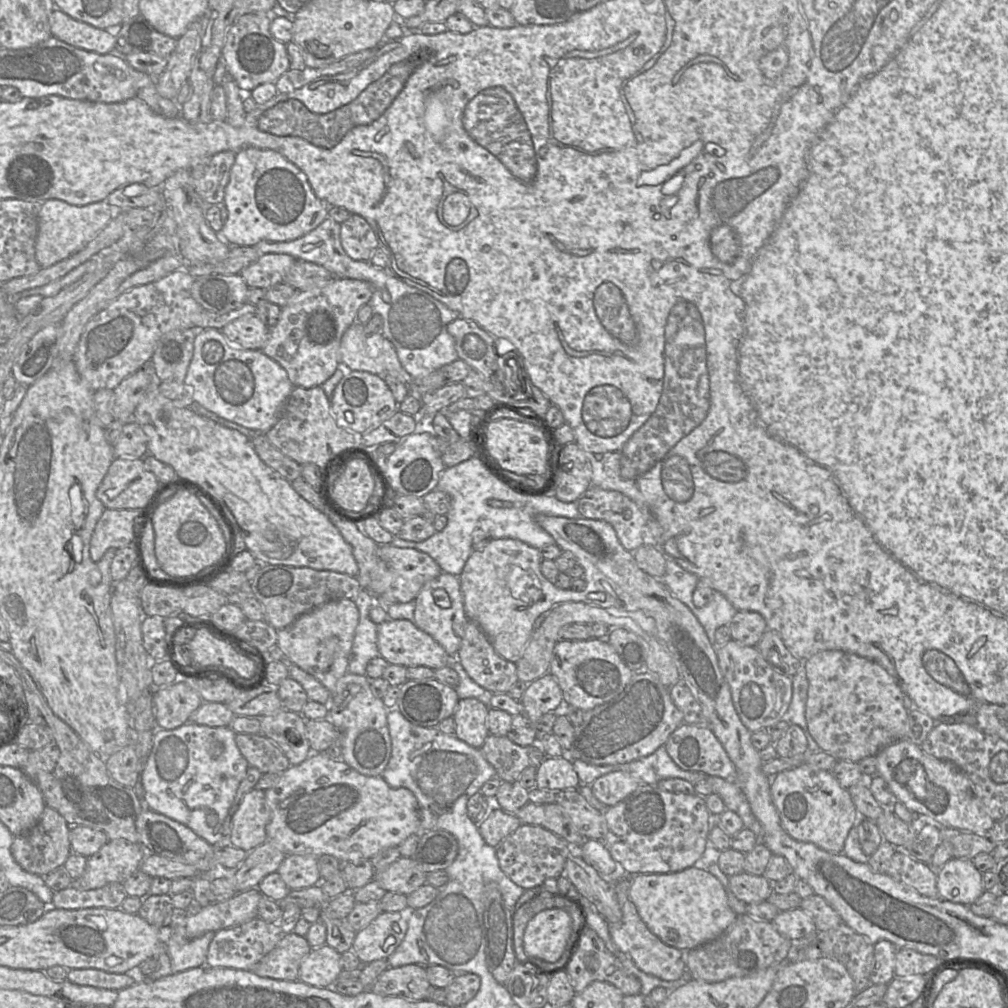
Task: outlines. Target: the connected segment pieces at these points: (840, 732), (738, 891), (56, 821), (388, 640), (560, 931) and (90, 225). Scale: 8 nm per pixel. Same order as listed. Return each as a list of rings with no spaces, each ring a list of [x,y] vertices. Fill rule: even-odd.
[[[824,650],[805,660],[804,669],[808,680],[806,723],[811,736],[823,752],[838,761],[858,763],[904,738],[911,706],[896,678],[879,663],[840,650]]]
[[[746,872],[729,876],[729,887],[736,898],[746,904],[766,901],[773,893],[772,882],[766,877]]]
[[[45,806],[39,821],[28,832],[14,837],[12,856],[25,871],[44,877],[63,866],[72,853],[69,832],[70,826],[65,819],[53,808]]]
[[[387,618],[376,625],[379,655],[389,664],[404,667],[424,666],[436,670],[445,666],[452,666],[452,661],[456,658],[450,656],[439,643],[410,620]]]
[[[561,908],[544,910],[527,924],[523,935],[523,949],[529,962],[537,967],[557,962],[570,940],[571,925],[567,912]]]
[[[59,199],[42,202],[35,242],[35,258],[40,267],[50,267],[82,250],[110,222],[115,212],[106,200],[84,206],[71,205]]]

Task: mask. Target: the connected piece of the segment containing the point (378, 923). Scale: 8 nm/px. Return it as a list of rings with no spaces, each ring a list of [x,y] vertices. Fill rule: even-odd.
[[[382,912],[369,925],[356,932],[352,951],[362,964],[387,959],[400,945],[408,929],[405,912]]]

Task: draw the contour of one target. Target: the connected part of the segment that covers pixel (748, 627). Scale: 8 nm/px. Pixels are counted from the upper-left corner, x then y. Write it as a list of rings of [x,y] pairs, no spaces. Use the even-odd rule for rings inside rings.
[[[737,611],[727,626],[732,639],[746,646],[757,645],[767,630],[765,619],[755,611]]]

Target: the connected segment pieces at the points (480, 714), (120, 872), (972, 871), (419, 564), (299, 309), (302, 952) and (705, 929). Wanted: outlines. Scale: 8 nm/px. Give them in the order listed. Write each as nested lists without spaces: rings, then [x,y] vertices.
[[[476,698],[459,700],[452,716],[456,726],[455,736],[468,745],[481,749],[490,734],[487,727],[489,709]]]
[[[124,839],[108,841],[87,859],[83,875],[73,880],[70,886],[85,891],[110,883],[123,883],[140,869],[146,855],[141,844]]]
[[[952,858],[936,871],[941,899],[970,905],[984,892],[982,873],[971,860]]]
[[[379,545],[377,555],[393,574],[393,583],[376,601],[385,606],[415,601],[423,585],[443,571],[428,554],[412,548]]]
[[[341,278],[310,290],[296,290],[281,307],[278,322],[269,328],[269,337],[261,351],[275,360],[288,374],[294,387],[321,386],[340,363],[340,344],[346,330],[356,322],[358,310],[374,292],[365,280]]]
[[[286,934],[250,971],[260,977],[296,981],[300,964],[312,949],[305,937]]]
[[[694,867],[674,873],[634,875],[629,897],[648,929],[665,944],[683,952],[717,938],[737,917],[728,904],[727,894],[721,882],[710,872]]]

